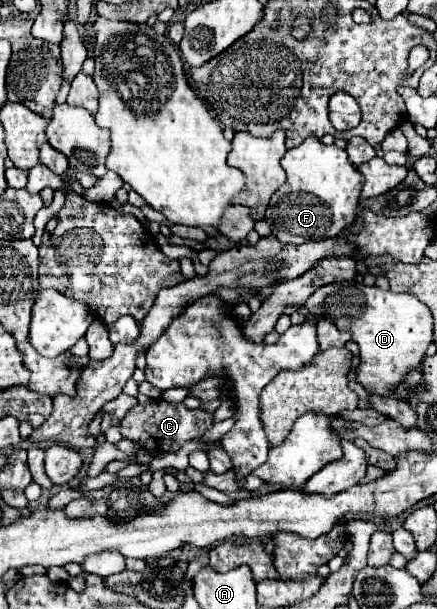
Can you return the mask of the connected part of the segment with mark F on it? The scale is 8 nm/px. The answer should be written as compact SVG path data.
M309 136L307 140L303 140L303 144L285 152L281 166L287 172L287 180L273 194L273 198L267 206L267 214L265 214L265 220L271 226L271 234L281 244L303 244L307 240L327 240L327 238L337 236L343 228L347 228L349 224L355 222L359 196L361 196L361 188L363 188L365 180L359 174L359 170L349 162L345 150L337 148L335 144L325 146L315 136Z

